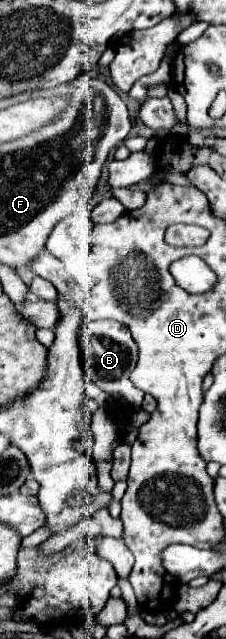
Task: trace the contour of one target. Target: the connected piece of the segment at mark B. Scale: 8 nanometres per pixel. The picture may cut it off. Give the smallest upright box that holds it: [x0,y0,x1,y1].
[82,321,144,407]

